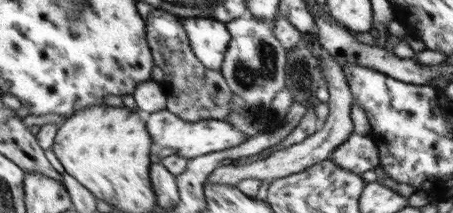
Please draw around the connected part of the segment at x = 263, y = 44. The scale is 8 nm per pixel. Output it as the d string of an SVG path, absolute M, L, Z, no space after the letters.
M240 17L226 23L231 38L219 71L232 93L254 107L270 109L272 100L284 88L287 49L276 39L272 26L255 17Z

